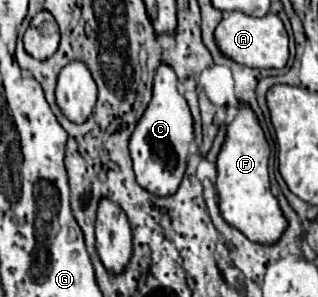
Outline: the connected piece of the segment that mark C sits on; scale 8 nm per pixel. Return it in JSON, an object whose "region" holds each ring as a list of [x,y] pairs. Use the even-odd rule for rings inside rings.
{"region":[[[163,64],[155,74],[153,98],[143,116],[139,118],[139,124],[135,126],[129,140],[129,156],[133,162],[137,184],[153,196],[173,196],[185,176],[189,144],[193,142],[193,138],[193,118],[185,98],[177,92],[177,76],[169,66]]]}

